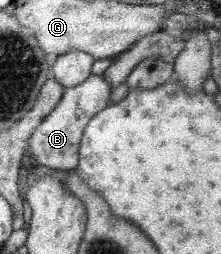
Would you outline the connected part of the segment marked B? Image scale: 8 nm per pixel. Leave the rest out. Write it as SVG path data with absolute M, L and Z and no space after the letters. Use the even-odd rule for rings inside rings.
M91 74L82 83L65 88L64 95L58 105L46 116L45 121L32 132L25 150L28 150L28 153L39 165L60 171L74 170L80 159L79 145L84 128L90 118L108 105L111 88L112 85L105 80L103 74L99 76Z

